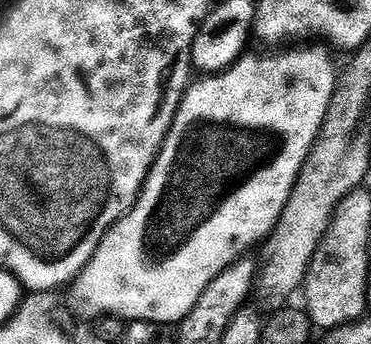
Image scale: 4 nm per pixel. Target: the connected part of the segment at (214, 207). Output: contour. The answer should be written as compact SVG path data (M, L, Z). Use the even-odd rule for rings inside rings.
M319 45L313 46L312 49L287 49L284 53L271 53L268 57L244 55L228 69L200 76L188 88L183 101L179 104L171 130L168 131L167 138L163 140L163 146L159 148L159 154L155 156L154 163L151 164L151 170L135 205L116 225L107 230L93 259L83 268L82 273L70 286L69 292L71 292L72 299L75 300L76 311L83 317L114 315L120 319L126 319L128 322L154 322L159 327L186 319L198 300L201 299L202 293L240 256L239 249L245 248L247 244L256 243L257 245L271 232L271 228L283 213L283 208L287 206L287 199L293 191L295 181L299 178L308 154L323 131L323 122L327 120L327 110L331 108L336 88L335 65L331 62L330 55Z

